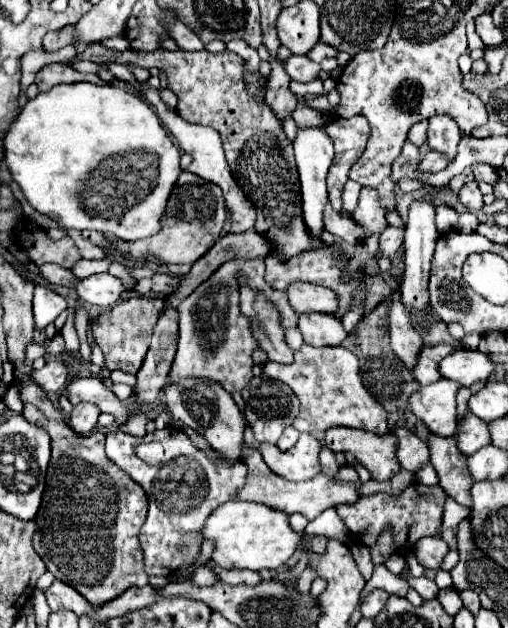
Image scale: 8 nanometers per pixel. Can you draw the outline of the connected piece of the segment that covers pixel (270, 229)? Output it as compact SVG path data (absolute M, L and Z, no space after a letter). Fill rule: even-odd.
M91 43L83 55L79 55L77 59L89 59L93 63L133 63L139 67L159 67L165 77L167 77L167 87L179 97L177 103L177 113L195 125L209 125L213 129L219 131L221 139L223 139L223 149L227 155L227 163L229 169L237 181L237 185L243 189L243 193L247 195L247 199L253 203L255 211L257 211L257 221L255 221L255 231L259 235L263 235L269 245L271 245L271 257L277 257L281 261L287 261L303 251L311 251L311 249L323 249L327 247L321 239L313 237L311 231L307 229L305 221L303 221L303 203L301 203L301 183L299 183L299 175L297 175L297 165L295 165L295 157L293 157L293 143L287 139L281 121L277 119L277 115L273 113L273 109L267 105L267 101L259 101L257 97L253 97L247 91L247 83L243 81L245 77L245 61L239 55L233 55L231 51L221 51L221 53L209 53L209 51L197 51L197 53L189 53L189 51L157 51L151 55L141 55L135 51L123 51L123 53L107 49L101 43Z

